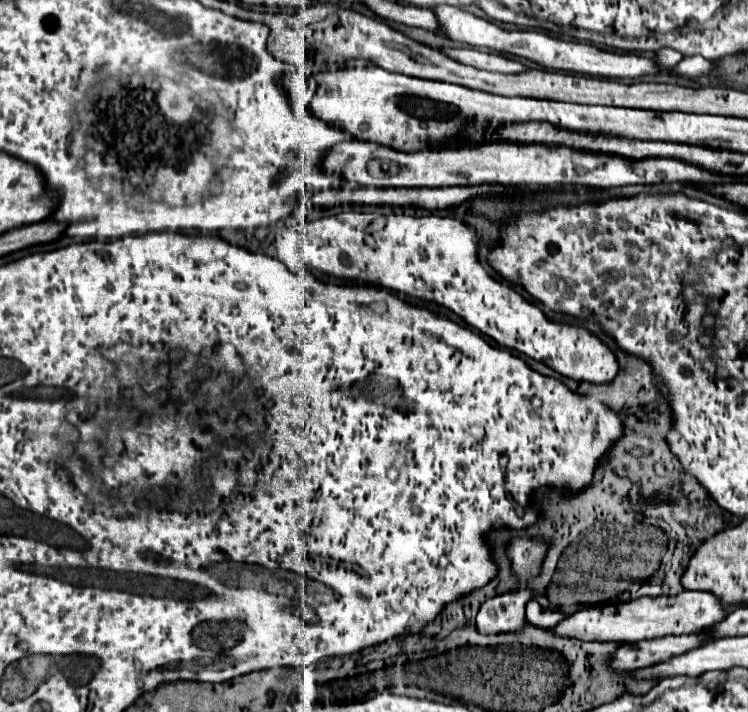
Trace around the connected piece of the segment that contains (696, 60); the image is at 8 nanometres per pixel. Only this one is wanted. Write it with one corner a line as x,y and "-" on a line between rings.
684,56
672,74
686,74
690,78
704,76
714,70
714,64
702,56

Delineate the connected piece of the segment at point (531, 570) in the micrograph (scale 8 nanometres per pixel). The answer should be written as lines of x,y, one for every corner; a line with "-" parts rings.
514,538
508,546
512,568
522,578
522,582
540,574
540,564
542,564
544,554
546,554
546,544
542,540

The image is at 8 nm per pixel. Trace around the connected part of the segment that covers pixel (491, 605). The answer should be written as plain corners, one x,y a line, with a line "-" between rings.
526,590
508,592
486,600
476,618
476,630
480,630
480,634
520,632
526,622
526,602

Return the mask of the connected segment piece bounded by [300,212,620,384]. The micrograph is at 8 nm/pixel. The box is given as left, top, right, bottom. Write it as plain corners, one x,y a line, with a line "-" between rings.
342,212
304,222
300,252
308,268
334,278
376,284
436,302
504,348
518,350
544,362
558,374
576,382
604,384
620,372
614,352
584,326
554,322
524,300
512,286
492,278
478,260
478,232
462,220
448,216
380,216

